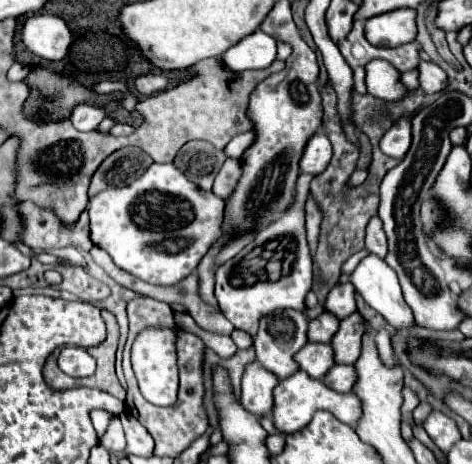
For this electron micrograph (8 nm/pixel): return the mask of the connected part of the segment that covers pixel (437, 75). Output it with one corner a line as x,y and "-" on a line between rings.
421,62
419,66
419,82
427,94
439,94
449,86
449,78
445,70
441,70
433,62

